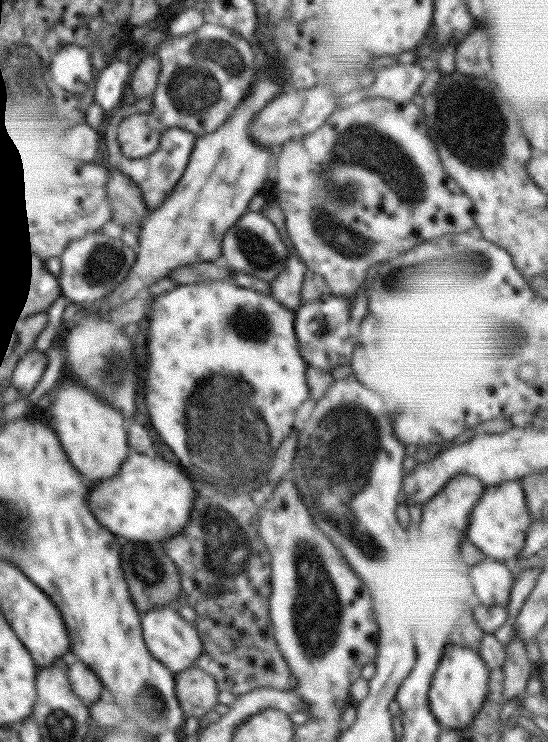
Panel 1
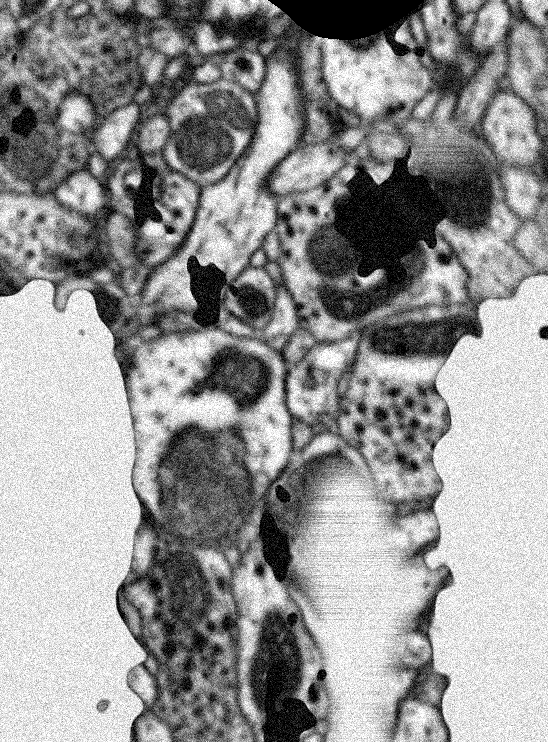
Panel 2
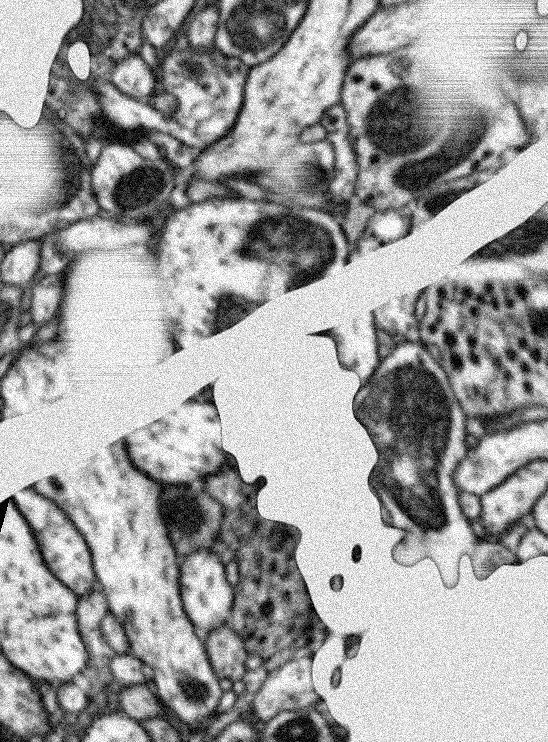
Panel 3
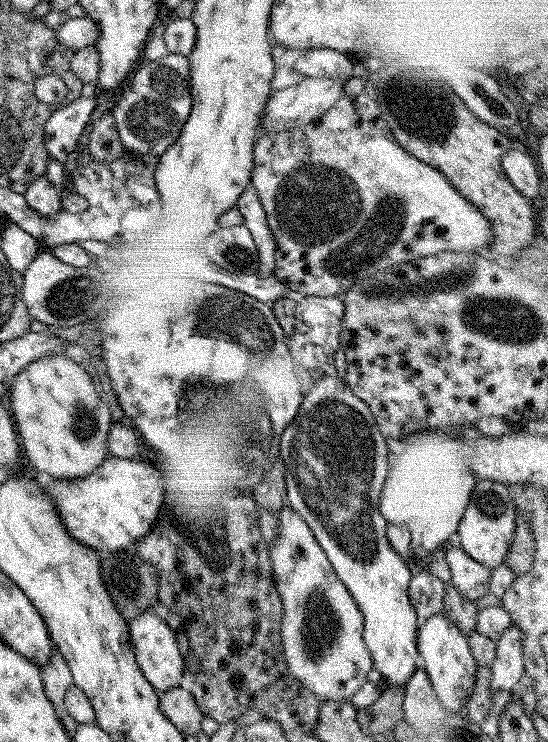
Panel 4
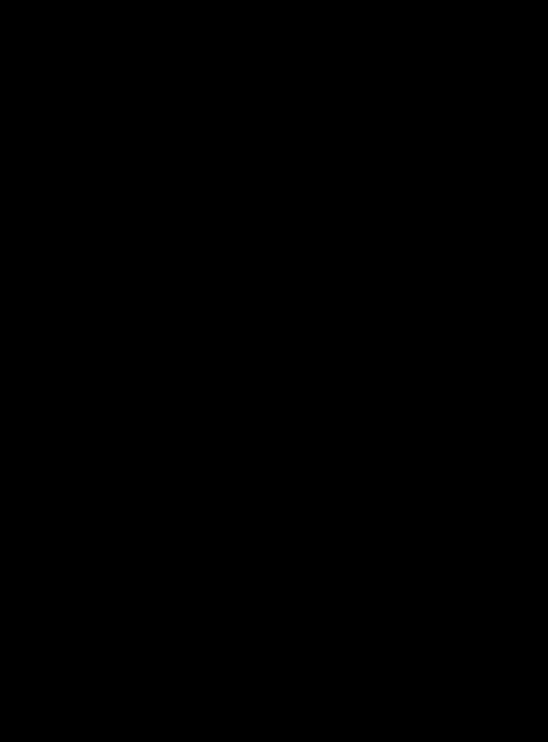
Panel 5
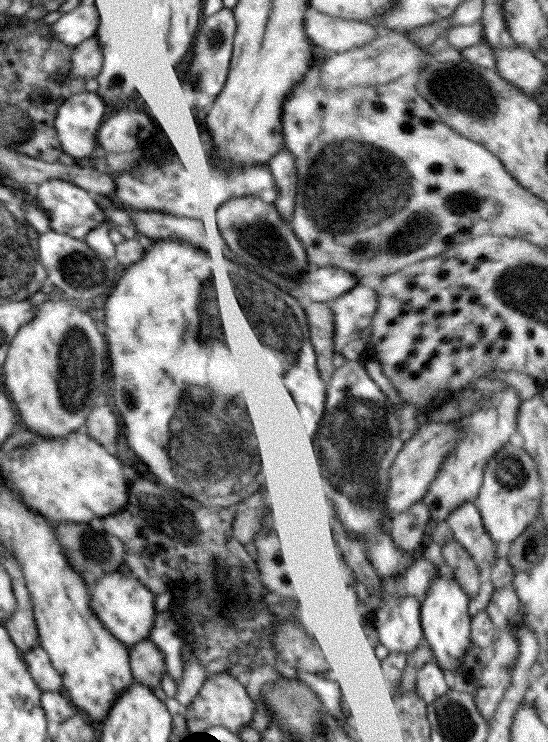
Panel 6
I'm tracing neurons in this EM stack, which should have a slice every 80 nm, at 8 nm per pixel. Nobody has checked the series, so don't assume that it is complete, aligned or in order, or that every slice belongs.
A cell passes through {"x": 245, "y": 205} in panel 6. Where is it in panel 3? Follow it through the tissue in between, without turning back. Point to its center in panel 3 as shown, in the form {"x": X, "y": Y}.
{"x": 307, "y": 167}

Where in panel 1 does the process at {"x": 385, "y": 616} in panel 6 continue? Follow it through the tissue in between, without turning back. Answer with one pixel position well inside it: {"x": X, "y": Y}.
{"x": 348, "y": 466}

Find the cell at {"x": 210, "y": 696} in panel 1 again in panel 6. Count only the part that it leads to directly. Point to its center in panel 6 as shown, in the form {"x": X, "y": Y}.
{"x": 148, "y": 663}

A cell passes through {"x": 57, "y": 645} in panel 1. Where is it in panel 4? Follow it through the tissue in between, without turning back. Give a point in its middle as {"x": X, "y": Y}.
{"x": 15, "y": 618}

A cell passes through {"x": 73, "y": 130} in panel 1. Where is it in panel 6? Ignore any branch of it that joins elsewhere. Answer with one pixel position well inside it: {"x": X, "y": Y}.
{"x": 74, "y": 211}

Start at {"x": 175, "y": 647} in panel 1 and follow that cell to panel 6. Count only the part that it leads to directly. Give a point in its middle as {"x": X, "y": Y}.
{"x": 124, "y": 604}

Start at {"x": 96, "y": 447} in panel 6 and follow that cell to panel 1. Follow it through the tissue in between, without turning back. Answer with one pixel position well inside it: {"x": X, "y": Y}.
{"x": 150, "y": 500}

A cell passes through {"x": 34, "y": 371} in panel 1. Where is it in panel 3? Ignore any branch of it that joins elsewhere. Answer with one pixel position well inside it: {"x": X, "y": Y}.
{"x": 47, "y": 295}

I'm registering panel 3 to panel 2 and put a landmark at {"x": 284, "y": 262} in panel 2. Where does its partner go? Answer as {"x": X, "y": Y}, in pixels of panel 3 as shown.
{"x": 346, "y": 137}

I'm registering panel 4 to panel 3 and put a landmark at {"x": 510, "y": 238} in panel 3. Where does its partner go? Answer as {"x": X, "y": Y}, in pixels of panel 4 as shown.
{"x": 437, "y": 281}

